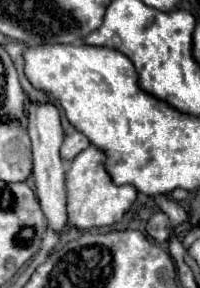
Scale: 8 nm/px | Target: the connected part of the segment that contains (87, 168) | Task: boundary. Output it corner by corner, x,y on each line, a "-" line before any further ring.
89,145
83,153
79,153
79,157
75,157
75,161
71,161
71,169
67,171
67,213
69,223
73,223
79,231
117,223
137,199
137,189
133,185
115,185
111,181
105,159
103,149

